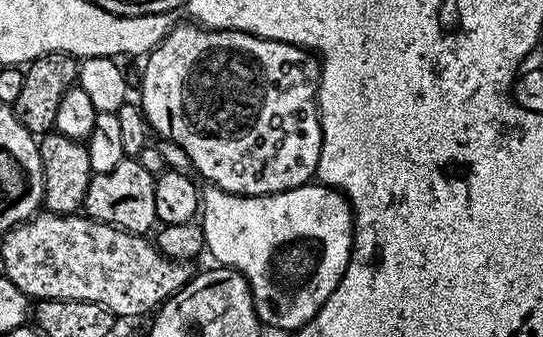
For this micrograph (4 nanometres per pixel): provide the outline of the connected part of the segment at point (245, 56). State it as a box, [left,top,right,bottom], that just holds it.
[138,24,322,198]

